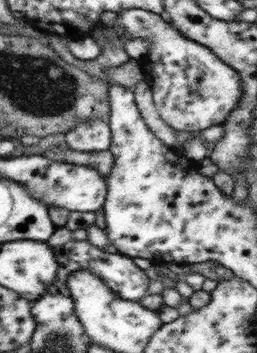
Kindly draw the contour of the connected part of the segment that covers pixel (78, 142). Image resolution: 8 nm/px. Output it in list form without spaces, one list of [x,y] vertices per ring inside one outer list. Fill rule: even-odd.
[[[89,119],[76,125],[65,135],[69,149],[82,153],[103,152],[112,145],[109,121]]]

